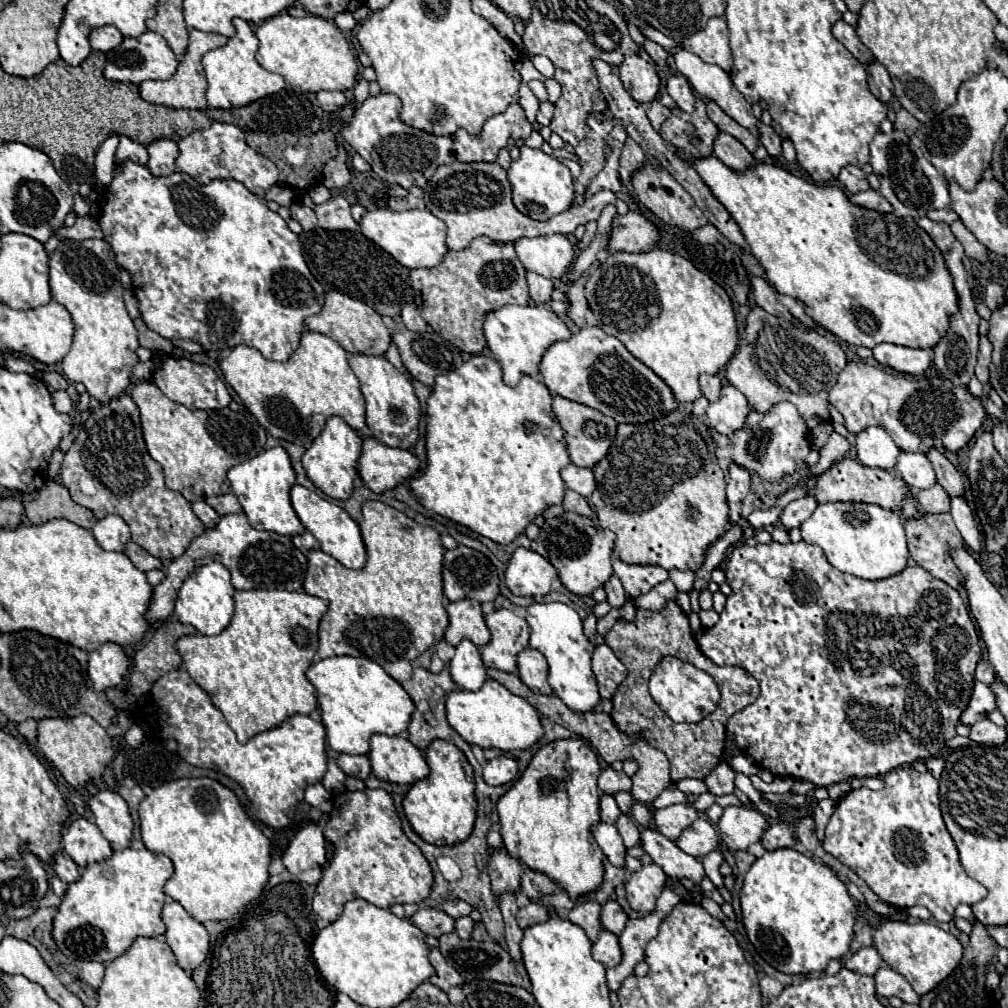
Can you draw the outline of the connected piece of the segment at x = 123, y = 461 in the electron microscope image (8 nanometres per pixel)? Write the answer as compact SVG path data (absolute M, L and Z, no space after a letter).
M129 393L101 405L89 415L75 443L65 453L59 475L75 503L91 509L97 519L111 513L121 515L131 527L135 543L161 561L173 561L205 531L205 525L191 511L191 503L165 485L161 465L147 453L139 417L139 409Z

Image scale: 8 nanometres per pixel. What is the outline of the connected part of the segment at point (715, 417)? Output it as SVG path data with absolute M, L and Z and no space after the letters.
M725 383L721 389L721 399L707 407L707 423L723 435L733 435L743 427L747 413L751 411L745 395L733 385Z

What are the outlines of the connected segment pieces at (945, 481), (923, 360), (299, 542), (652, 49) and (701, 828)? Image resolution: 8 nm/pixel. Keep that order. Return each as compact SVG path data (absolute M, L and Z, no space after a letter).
M931 449L927 453L929 461L935 467L937 473L937 483L951 495L951 497L963 497L965 487L963 487L963 479L959 475L959 471L951 465L951 461L945 459L945 455L939 449Z
M879 343L873 347L873 357L881 365L889 365L901 373L923 375L933 361L933 349L911 349L903 345Z
M305 531L303 535L299 535L299 539L293 539L293 541L295 541L295 545L297 545L301 551L305 551L305 553L319 547L319 541L317 541L309 531Z
M645 41L645 51L649 53L649 57L655 61L655 65L657 67L665 67L665 63L667 63L667 51L661 47L661 45L657 45L657 43L653 43L653 41Z
M703 817L697 819L693 825L689 825L677 841L677 847L693 857L705 857L707 853L715 851L717 845L719 845L717 829L711 821Z

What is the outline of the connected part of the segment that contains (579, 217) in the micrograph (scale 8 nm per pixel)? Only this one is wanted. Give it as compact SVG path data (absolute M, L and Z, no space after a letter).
M451 163L443 165L435 171L433 179L425 187L425 203L427 209L443 219L449 227L447 231L447 247L453 251L465 249L475 237L491 237L497 243L517 241L521 237L539 237L539 235L571 235L577 225L585 225L587 221L597 221L603 207L615 203L615 195L611 191L599 191L589 197L581 205L571 205L565 213L555 215L549 221L533 221L517 211L511 201L511 185L507 179L507 171L499 163Z

